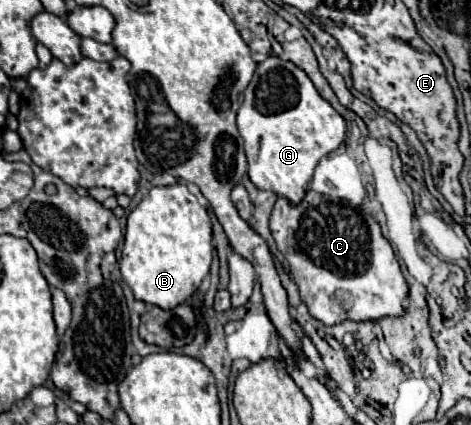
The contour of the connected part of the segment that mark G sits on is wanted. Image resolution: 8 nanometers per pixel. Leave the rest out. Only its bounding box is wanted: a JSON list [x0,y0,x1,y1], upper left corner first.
[238,57,346,205]

